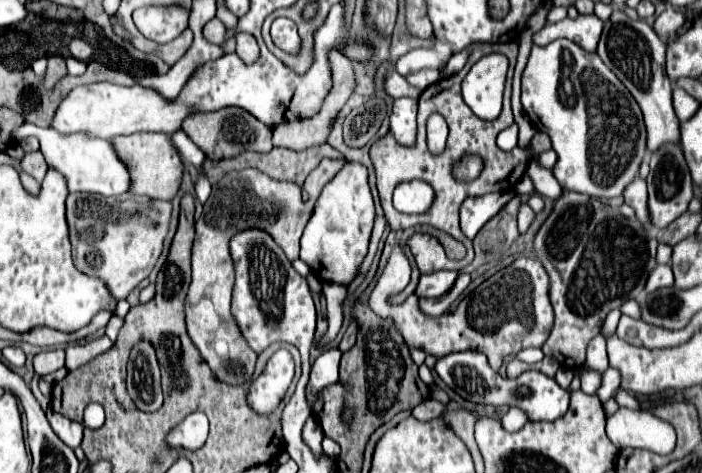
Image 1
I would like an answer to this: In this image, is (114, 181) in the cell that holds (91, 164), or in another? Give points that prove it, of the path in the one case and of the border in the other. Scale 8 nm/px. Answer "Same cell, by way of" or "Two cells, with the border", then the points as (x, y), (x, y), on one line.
Same cell, by way of (100, 177)

